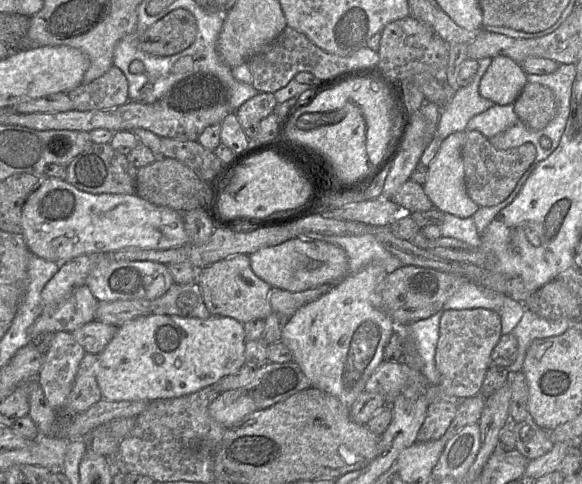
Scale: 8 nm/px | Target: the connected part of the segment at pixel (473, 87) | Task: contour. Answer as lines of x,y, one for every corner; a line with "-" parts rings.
482,58
478,61
478,70
471,82
460,88
454,98
441,108
436,136
441,142
450,134
467,132
466,126
471,118
488,110
495,105
489,99
479,93
479,85
482,77
490,66
493,58

